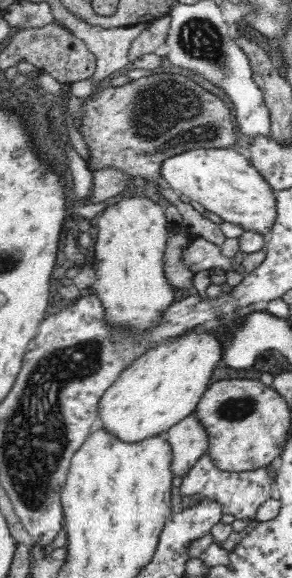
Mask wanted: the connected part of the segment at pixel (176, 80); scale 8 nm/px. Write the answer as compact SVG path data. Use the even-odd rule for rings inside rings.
M153 74L131 80L121 86L108 87L99 95L87 101L83 129L81 129L89 150L88 168L94 172L103 167L119 167L128 175L142 178L149 183L161 182L159 169L167 157L185 153L191 149L226 149L237 147L239 133L231 109L221 97L201 87L197 81L180 74Z

